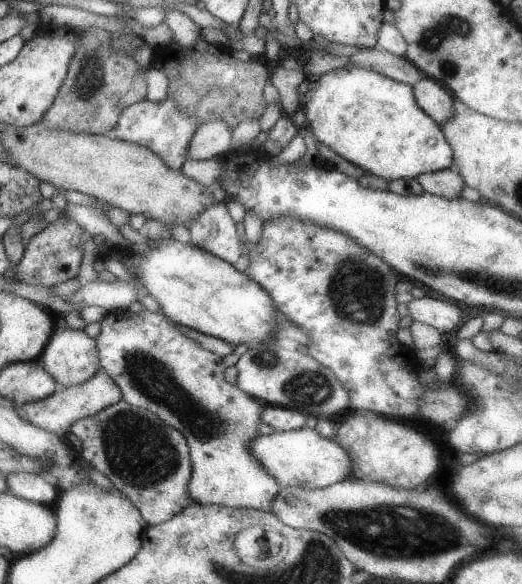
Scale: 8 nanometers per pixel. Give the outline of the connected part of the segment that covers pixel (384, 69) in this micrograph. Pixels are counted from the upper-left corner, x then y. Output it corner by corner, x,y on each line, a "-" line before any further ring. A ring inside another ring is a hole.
377,47
363,49
347,56
347,65
374,70
382,76
410,86
414,86
425,77
411,61
407,61
403,56
396,56

